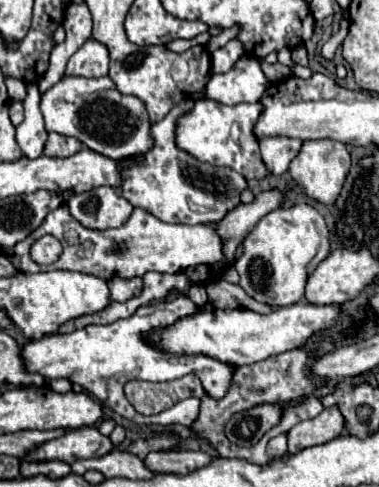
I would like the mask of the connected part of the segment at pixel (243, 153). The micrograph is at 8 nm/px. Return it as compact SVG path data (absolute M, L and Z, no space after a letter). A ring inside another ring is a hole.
M196 99L194 109L178 123L178 147L200 161L208 161L218 167L232 167L246 179L266 179L270 171L260 157L258 139L254 135L254 125L258 123L262 111L262 103L238 103L228 107L212 99Z

